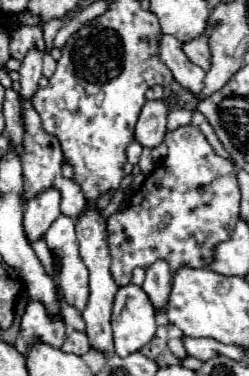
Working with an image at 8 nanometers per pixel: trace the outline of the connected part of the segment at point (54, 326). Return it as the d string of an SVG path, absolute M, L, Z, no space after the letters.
M29 300L25 314L21 318L21 332L17 336L17 350L25 352L25 346L29 344L29 338L41 338L43 342L49 342L51 346L61 348L61 342L65 340L65 322L57 314L49 314L45 304L37 300Z

